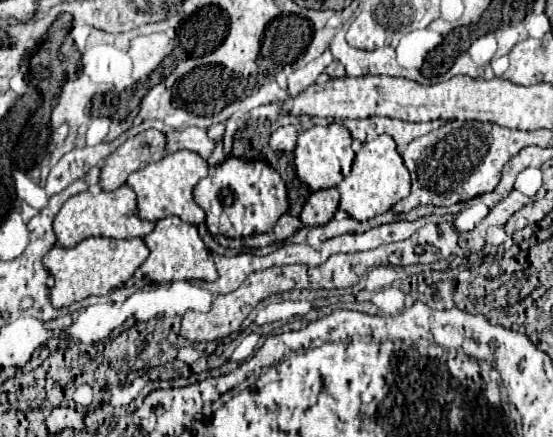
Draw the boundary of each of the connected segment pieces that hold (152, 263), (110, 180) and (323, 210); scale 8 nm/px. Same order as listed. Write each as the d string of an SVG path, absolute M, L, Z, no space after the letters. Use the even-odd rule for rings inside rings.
M166 217L156 221L154 231L144 237L146 247L150 249L148 259L142 263L140 271L150 277L154 283L170 283L170 281L192 281L192 279L202 279L202 281L216 281L216 267L212 261L210 251L206 249L204 241L198 235L198 229L180 217Z
M148 129L136 137L130 137L124 145L120 145L102 167L100 187L104 191L118 189L126 183L128 175L144 169L146 165L160 161L166 155L166 135Z
M332 187L332 189L322 189L322 191L314 191L306 205L302 207L302 213L300 213L300 221L304 227L320 227L320 225L326 225L336 209L338 209L338 189Z

